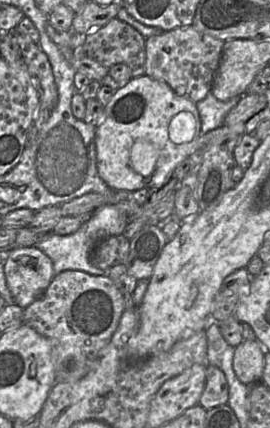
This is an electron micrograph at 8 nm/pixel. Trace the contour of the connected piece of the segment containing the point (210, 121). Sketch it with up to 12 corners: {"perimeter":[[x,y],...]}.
{"perimeter":[[209,92],[196,108],[201,134],[224,125],[228,112],[245,95],[219,101]]}

